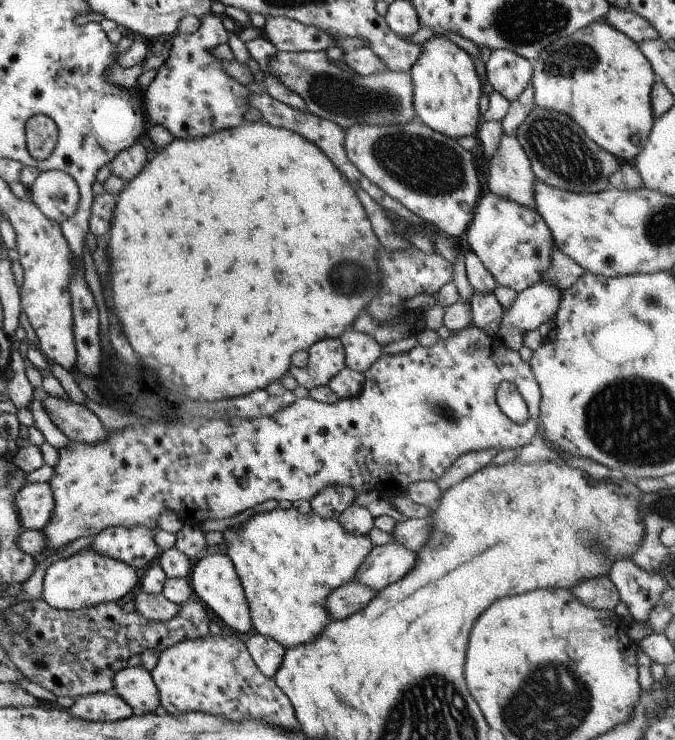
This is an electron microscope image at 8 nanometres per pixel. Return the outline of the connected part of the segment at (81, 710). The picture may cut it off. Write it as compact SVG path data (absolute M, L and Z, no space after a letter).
M115 692L89 693L74 697L68 713L84 721L118 721L129 718L131 707Z

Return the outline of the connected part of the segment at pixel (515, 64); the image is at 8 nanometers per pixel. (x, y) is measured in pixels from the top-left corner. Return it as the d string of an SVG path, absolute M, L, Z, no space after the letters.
M505 49L491 50L484 62L487 82L510 103L528 85L532 62Z

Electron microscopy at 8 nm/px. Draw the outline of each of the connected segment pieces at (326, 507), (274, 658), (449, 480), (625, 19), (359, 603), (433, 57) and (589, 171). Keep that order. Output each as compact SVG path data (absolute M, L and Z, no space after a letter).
M329 487L310 498L310 510L317 516L335 519L352 504L355 497L349 487Z
M259 633L251 634L244 643L255 666L266 677L272 678L281 664L284 655L283 646Z
M496 448L471 451L455 459L455 462L448 466L442 475L435 480L441 492L447 490L449 486L460 481L464 476L473 474L479 469L483 469L491 462L499 452Z
M610 7L603 20L609 25L626 34L633 42L657 38L657 33L648 22L633 11L624 11L617 7Z
M349 581L328 594L324 609L329 619L341 620L361 610L376 592L371 587Z
M445 35L433 36L420 44L420 53L408 73L412 82L412 107L418 120L431 130L459 141L464 136L476 134L482 121L477 105L482 90L472 58L463 49L457 47Z
M534 107L514 132L529 159L537 181L574 193L594 193L609 188L608 178L620 167L620 162L606 150L599 148L581 127L563 113Z

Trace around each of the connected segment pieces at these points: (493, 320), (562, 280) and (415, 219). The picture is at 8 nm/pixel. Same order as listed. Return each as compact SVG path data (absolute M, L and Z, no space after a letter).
M473 293L468 304L472 308L473 326L483 330L485 334L495 337L503 308L495 300L494 295L491 293L489 295Z
M554 246L550 258L549 268L542 274L541 281L547 281L550 285L555 285L560 292L569 288L585 271L575 264L568 256L565 256L561 250Z
M267 92L251 93L248 99L248 106L259 110L262 120L267 122L267 124L292 130L300 134L303 138L306 138L309 142L313 141L319 147L319 150L329 157L329 160L345 175L345 178L351 182L353 186L364 190L371 197L371 200L374 200L379 206L382 206L384 210L395 212L397 216L401 216L403 220L406 220L406 222L411 225L420 225L423 227L423 221L418 216L415 216L415 213L408 211L400 202L389 198L378 186L369 182L367 178L353 166L353 163L347 158L344 149L344 130L338 124L335 124L329 119L319 118L307 110L291 108L278 99L270 97Z

